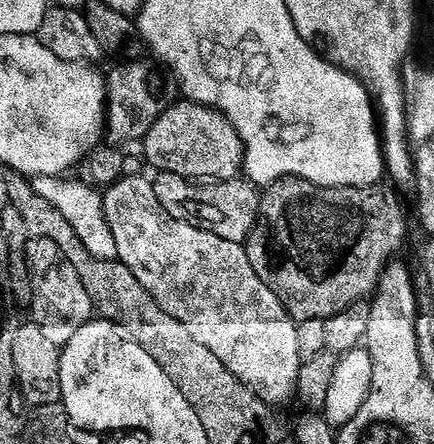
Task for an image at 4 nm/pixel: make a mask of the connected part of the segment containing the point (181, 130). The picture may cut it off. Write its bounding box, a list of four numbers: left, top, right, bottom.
[141,101,243,181]

